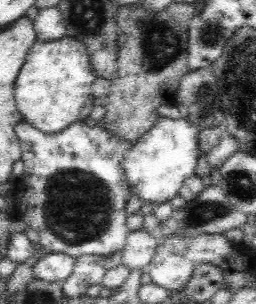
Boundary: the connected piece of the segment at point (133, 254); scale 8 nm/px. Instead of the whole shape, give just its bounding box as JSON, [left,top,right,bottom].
[120,226,159,270]

